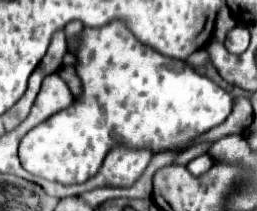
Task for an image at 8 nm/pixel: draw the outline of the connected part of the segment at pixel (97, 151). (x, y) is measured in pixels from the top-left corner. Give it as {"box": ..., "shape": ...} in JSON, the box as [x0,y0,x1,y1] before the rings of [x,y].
{"box":[20,20,232,184],"shape":[[[114,20],[102,28],[84,28],[74,56],[74,68],[82,82],[82,94],[74,100],[74,106],[50,116],[46,122],[32,128],[20,142],[22,166],[30,174],[46,180],[60,184],[82,184],[98,172],[104,156],[114,146],[148,148],[152,152],[184,148],[200,134],[222,124],[232,112],[232,96],[228,92],[224,92],[210,78],[194,72],[186,62],[162,56],[150,46],[140,44],[122,20]]]}

